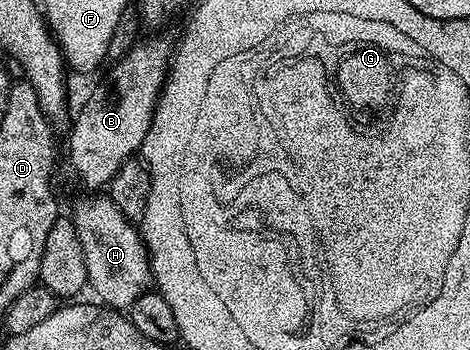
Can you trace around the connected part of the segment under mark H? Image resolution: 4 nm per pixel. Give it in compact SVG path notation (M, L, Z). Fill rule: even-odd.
M89 196L71 214L75 232L79 232L79 244L83 248L83 260L89 277L88 285L98 294L106 307L128 308L135 299L151 286L149 251L138 227L129 222L115 208L107 196ZM101 197L101 198L97 198Z

